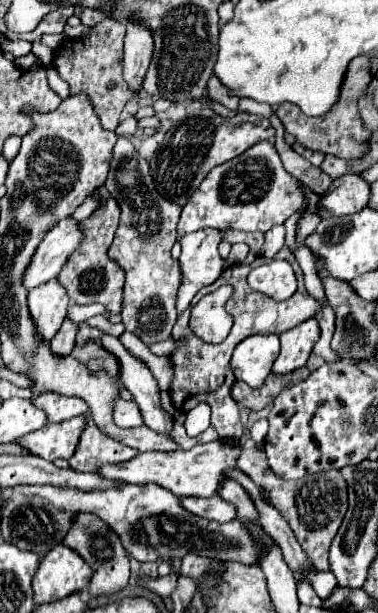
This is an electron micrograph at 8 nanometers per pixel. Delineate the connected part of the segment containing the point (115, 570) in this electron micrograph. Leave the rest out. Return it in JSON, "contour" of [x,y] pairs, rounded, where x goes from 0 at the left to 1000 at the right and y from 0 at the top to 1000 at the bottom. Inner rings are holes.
{"contour":[[[209,837],[198,840],[193,853],[188,853],[188,866],[172,873],[167,886],[188,896],[198,896],[246,928],[246,945],[235,951],[235,971],[257,974],[257,971],[288,971],[304,967],[315,961],[325,961],[341,948],[341,905],[325,892],[325,886],[315,886],[315,873],[304,873],[304,866],[294,866],[283,860],[283,853],[272,853],[272,847],[262,847],[257,840],[241,837]]]}

